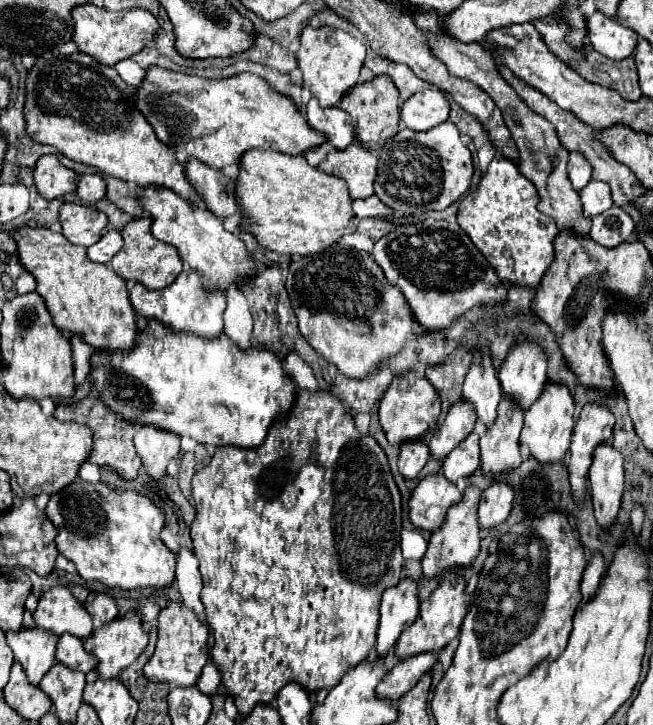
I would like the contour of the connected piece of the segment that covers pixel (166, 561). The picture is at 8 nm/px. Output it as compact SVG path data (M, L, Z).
M77 479L49 497L45 513L59 531L55 537L59 553L75 563L77 573L85 581L99 581L127 591L171 585L175 555L159 539L165 527L165 513L149 497L135 491L117 493L105 483L91 485Z

